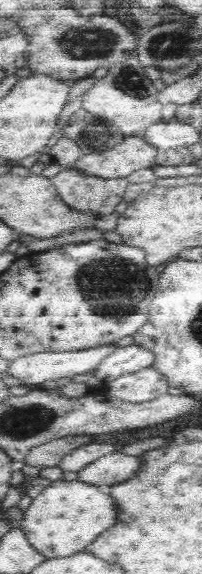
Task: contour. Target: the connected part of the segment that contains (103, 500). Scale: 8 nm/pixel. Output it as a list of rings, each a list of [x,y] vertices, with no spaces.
[[[55,481],[44,487],[24,510],[20,529],[37,552],[45,558],[71,556],[91,544],[103,530],[115,524],[117,508],[107,494],[79,481]]]

